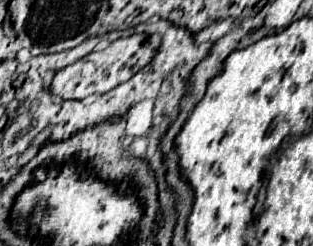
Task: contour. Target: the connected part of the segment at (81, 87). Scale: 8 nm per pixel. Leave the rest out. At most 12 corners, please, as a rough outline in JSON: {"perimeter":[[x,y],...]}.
{"perimeter":[[131,34],[53,76],[63,100],[103,94],[157,54]]}

